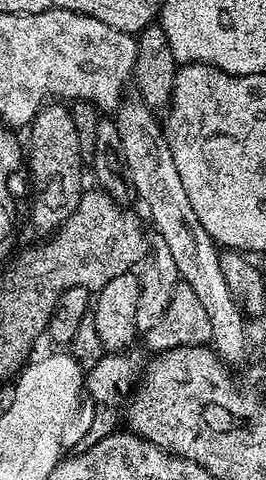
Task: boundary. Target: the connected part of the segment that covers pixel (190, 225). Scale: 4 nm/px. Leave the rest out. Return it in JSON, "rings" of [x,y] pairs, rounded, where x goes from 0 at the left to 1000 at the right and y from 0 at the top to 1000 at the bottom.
{"rings":[[[519,202],[466,204],[429,233],[425,250],[436,273],[447,275],[485,383],[504,404],[519,404],[553,431],[568,460],[602,490],[602,504],[654,533],[669,579],[718,598],[744,617],[748,631],[774,642],[778,665],[793,675],[801,731],[850,760],[883,765],[921,744],[921,660],[906,640],[868,619],[835,573],[827,521],[718,435],[714,415],[688,392],[688,377],[673,373],[643,310],[617,290],[617,271],[602,254],[583,252],[583,244],[586,238]]]}

